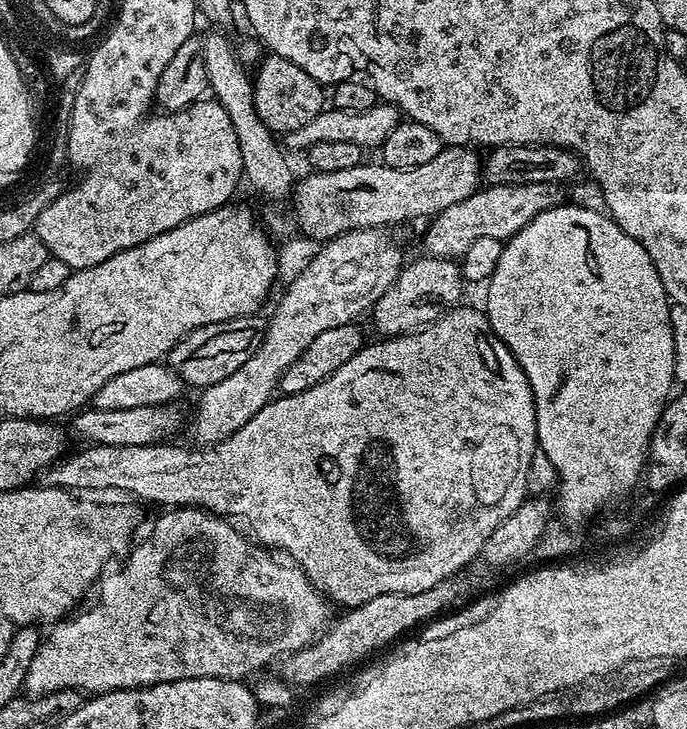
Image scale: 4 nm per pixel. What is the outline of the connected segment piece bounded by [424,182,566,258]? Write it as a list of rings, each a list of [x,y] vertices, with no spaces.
[[[538,182],[537,184],[488,184],[470,194],[462,202],[442,210],[431,217],[428,233],[424,236],[424,252],[429,256],[459,258],[477,238],[498,238],[507,242],[522,226],[535,216],[565,203],[561,185]]]

